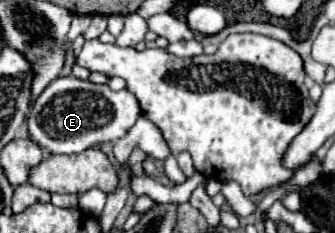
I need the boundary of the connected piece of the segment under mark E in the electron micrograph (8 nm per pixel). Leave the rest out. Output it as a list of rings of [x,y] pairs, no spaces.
[[[59,76],[37,98],[29,112],[27,128],[31,140],[51,154],[73,154],[103,142],[119,140],[133,128],[139,116],[141,108],[129,90],[115,92],[107,84],[95,84],[75,76]]]

